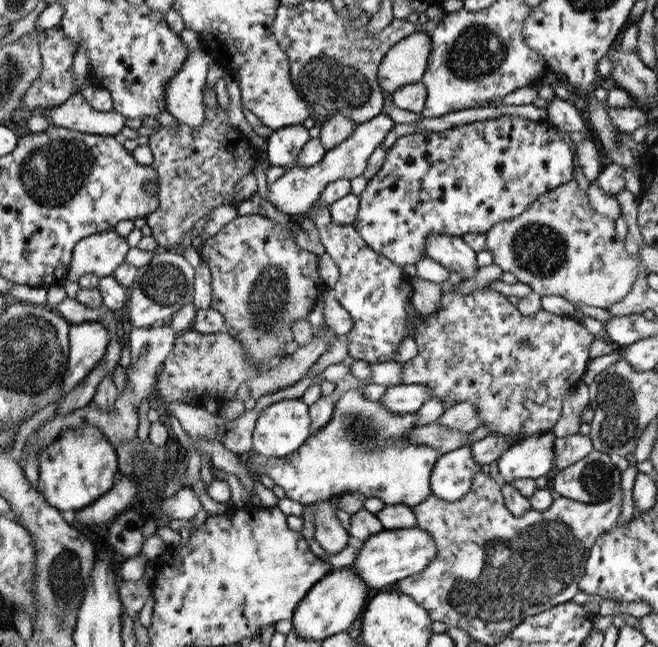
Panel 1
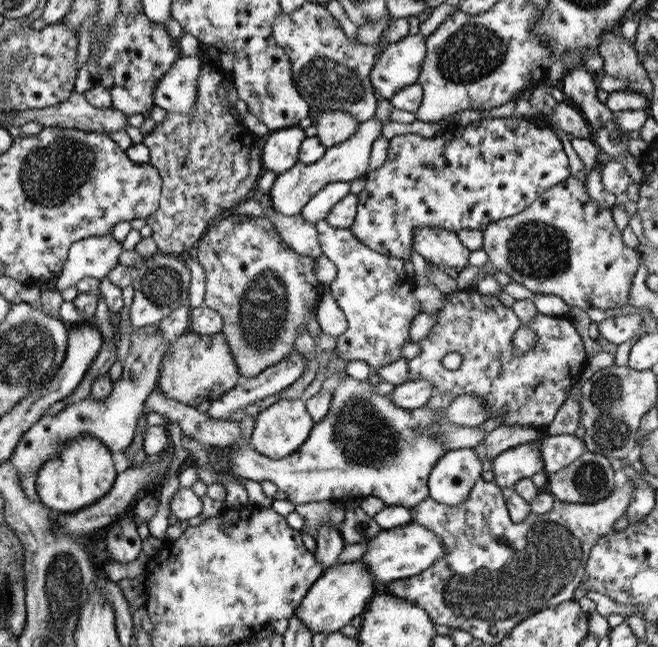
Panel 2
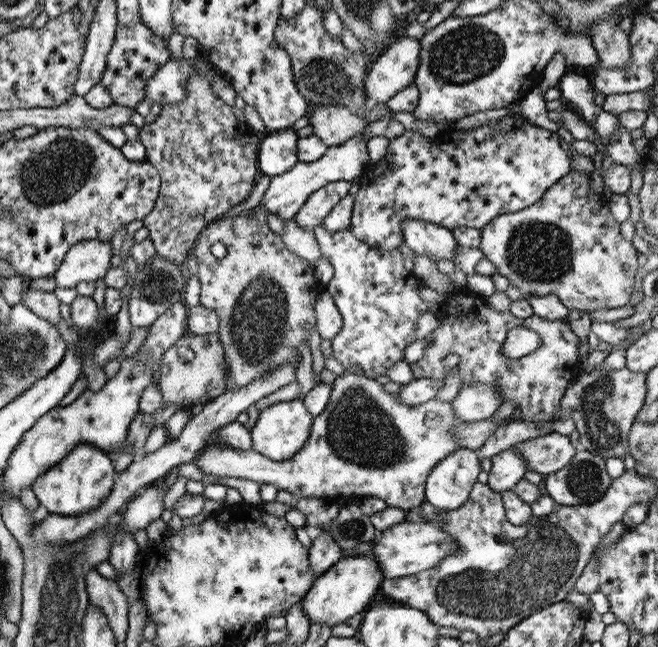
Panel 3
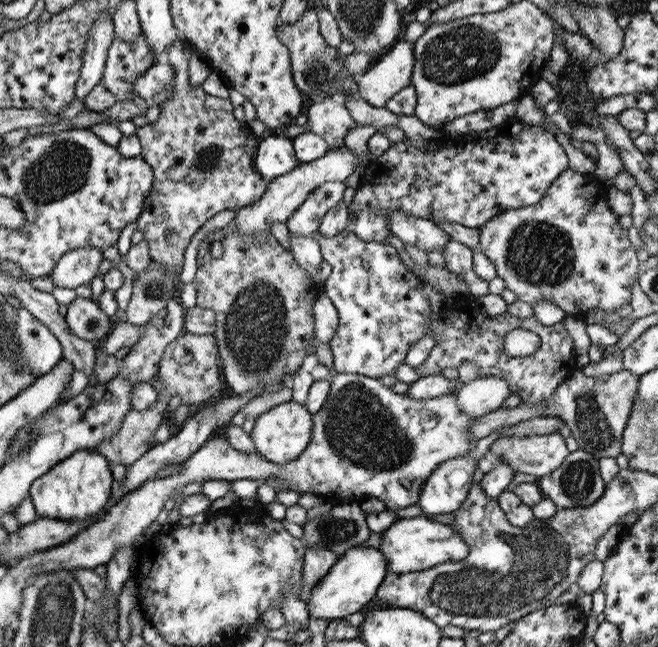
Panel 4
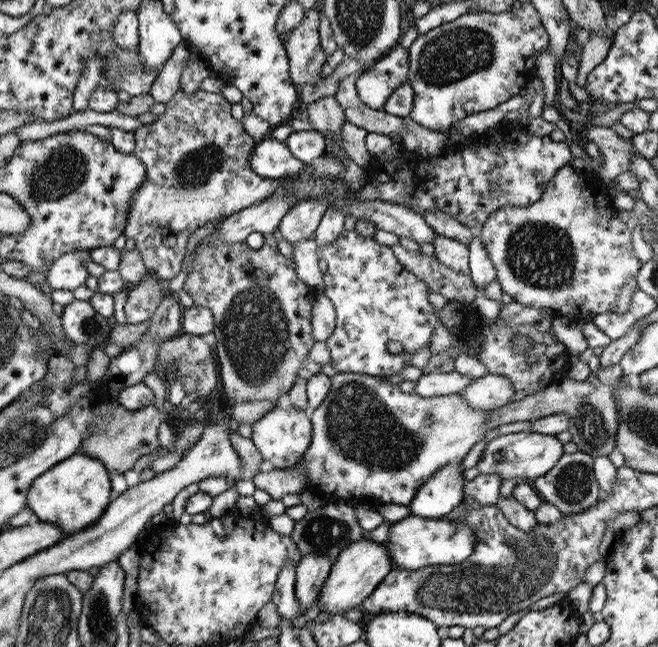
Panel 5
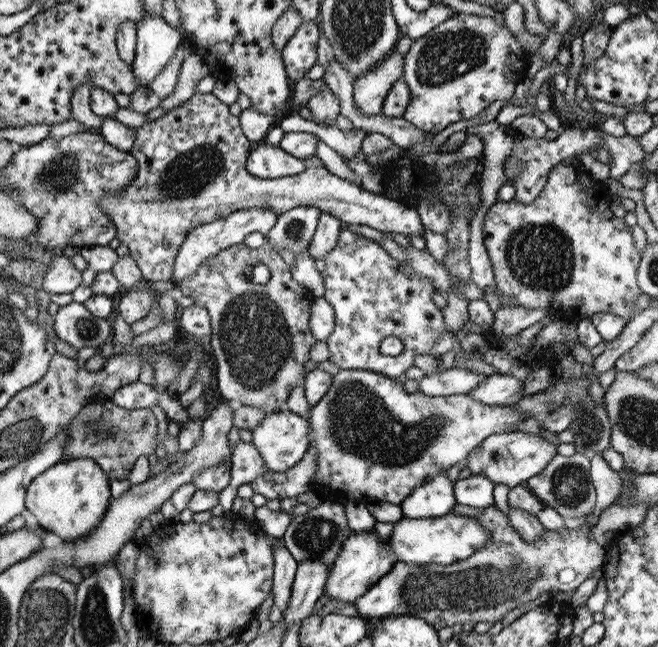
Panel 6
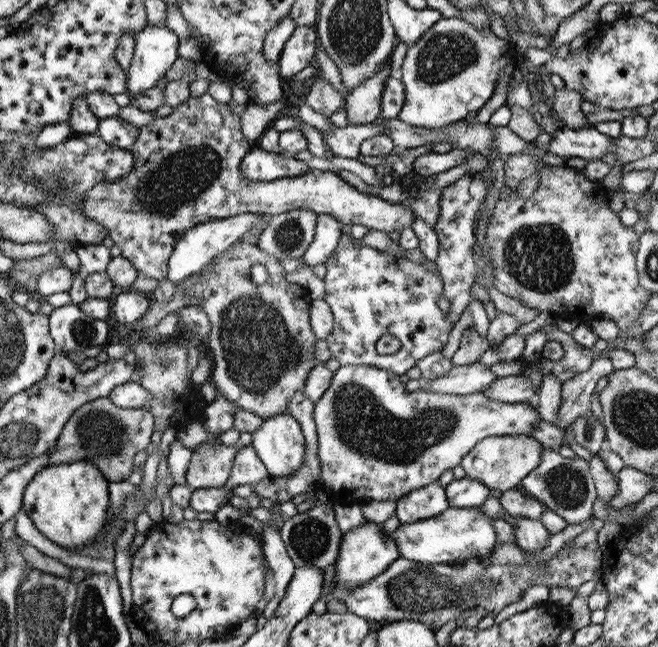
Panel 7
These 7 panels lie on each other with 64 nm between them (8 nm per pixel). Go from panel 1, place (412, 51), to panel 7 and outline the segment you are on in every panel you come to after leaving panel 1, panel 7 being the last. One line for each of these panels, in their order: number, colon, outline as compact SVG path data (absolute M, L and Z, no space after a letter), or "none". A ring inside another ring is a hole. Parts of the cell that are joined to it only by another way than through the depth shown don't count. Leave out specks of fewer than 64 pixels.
2: M405 36L399 42L389 44L369 72L375 96L389 100L401 88L415 84L421 72L423 58L423 36Z
3: M401 36L379 50L363 82L363 90L371 104L385 104L391 96L413 84L419 66L419 48L419 40Z
4: M397 40L387 52L371 62L361 78L357 78L357 92L367 104L375 108L385 108L391 96L411 84L411 72L413 42Z
5: M395 46L389 54L385 54L379 62L375 62L367 72L361 72L355 80L355 94L359 96L361 104L369 106L371 110L383 110L385 100L407 82L409 72L409 54L407 48Z
6: M393 50L371 72L353 80L353 102L363 114L379 114L387 92L403 76L403 56Z
7: M387 60L387 64L373 78L363 80L345 96L345 112L349 126L363 126L381 118L381 92L389 76L393 74L391 62Z

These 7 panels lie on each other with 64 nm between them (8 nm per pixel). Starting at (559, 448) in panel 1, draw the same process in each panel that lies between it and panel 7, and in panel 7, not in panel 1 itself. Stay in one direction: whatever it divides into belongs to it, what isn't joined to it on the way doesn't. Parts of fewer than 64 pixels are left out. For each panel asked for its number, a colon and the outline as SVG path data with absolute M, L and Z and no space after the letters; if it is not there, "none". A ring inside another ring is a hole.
2: M543 434L543 440L537 442L537 450L541 454L545 474L555 474L557 470L577 460L583 452L587 452L583 440L575 436L549 436L549 434Z
3: M553 432L535 440L519 442L511 446L511 450L519 452L521 458L527 460L529 472L537 472L541 476L549 476L561 470L575 456L569 436L559 436Z
4: M547 434L547 436L511 436L511 438L503 438L503 440L493 442L489 452L483 458L479 458L477 468L483 474L487 474L489 470L493 470L497 466L499 460L503 460L503 462L507 462L515 470L515 474L523 472L523 474L531 474L535 478L541 478L541 476L551 474L555 468L559 468L565 462L565 456L569 456L569 452L567 452L565 440L559 434Z
5: M517 432L517 434L503 434L491 438L483 448L481 458L475 462L475 468L479 470L479 474L497 474L503 480L525 476L531 482L547 474L561 456L563 456L563 446L555 436Z
6: M515 430L491 434L489 438L485 438L473 452L469 452L467 468L471 470L471 476L485 476L493 486L505 484L511 490L515 486L523 486L523 482L527 482L531 476L537 476L555 454L555 444L547 444L545 440L541 440L541 436L531 436Z
7: M515 434L515 436L489 436L481 442L477 442L459 462L459 466L465 472L465 478L473 478L483 482L489 490L501 490L507 492L513 486L517 486L541 460L543 446L535 442L527 434Z

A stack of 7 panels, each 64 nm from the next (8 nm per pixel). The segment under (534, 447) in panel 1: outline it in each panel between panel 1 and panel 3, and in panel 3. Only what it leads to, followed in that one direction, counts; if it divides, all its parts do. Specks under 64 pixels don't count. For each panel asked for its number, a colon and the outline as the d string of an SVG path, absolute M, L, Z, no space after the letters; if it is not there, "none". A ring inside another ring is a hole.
2: M543 436L537 438L537 440L529 440L529 444L515 446L515 448L511 448L511 450L505 450L505 452L501 452L499 456L495 456L491 470L493 470L493 482L495 482L499 488L513 488L515 482L519 482L519 480L523 480L523 478L531 478L531 476L537 474L537 472L543 472L543 460L541 460L541 454L539 454L539 450L537 450L537 442L539 442L539 440L543 440Z
3: M515 450L499 452L491 458L491 470L487 476L487 486L493 492L501 494L505 490L511 490L527 470L529 470L527 460L521 458L519 452L515 452Z

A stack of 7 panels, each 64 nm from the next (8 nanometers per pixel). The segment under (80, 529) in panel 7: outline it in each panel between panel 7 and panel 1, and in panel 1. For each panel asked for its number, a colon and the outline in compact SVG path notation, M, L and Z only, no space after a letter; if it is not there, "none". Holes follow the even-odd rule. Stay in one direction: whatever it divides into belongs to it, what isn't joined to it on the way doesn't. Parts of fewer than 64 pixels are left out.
1: M81 426L77 430L65 430L51 446L39 452L39 482L37 492L43 494L51 508L57 508L65 516L89 508L97 498L107 494L117 476L117 456L109 446L103 432L95 426Z
2: M81 434L75 440L69 440L59 452L55 460L47 460L37 470L35 490L39 496L39 502L47 506L55 514L73 514L79 510L85 510L87 506L95 504L99 498L111 492L111 486L115 482L117 470L113 464L113 452L109 452L101 442L91 434Z
3: M85 444L85 446L71 448L71 452L61 462L57 462L39 478L35 478L35 482L31 484L31 490L39 502L41 514L77 516L77 514L91 512L105 502L107 494L115 484L115 476L117 476L115 466L109 454Z
4: M89 450L73 452L69 458L55 464L49 472L37 478L29 488L29 498L33 500L33 508L39 514L39 518L81 522L81 520L103 514L103 510L107 508L111 500L113 482L115 482L107 466L109 466L107 458Z
5: M73 454L57 462L53 468L45 470L37 476L27 492L29 510L41 520L59 526L65 536L73 536L93 526L103 514L107 504L113 500L109 486L109 472L97 458L89 458L83 454Z
6: M91 458L67 462L59 460L31 480L25 492L25 510L35 516L43 530L55 534L57 540L77 540L89 536L99 526L111 504L107 480L107 474Z

